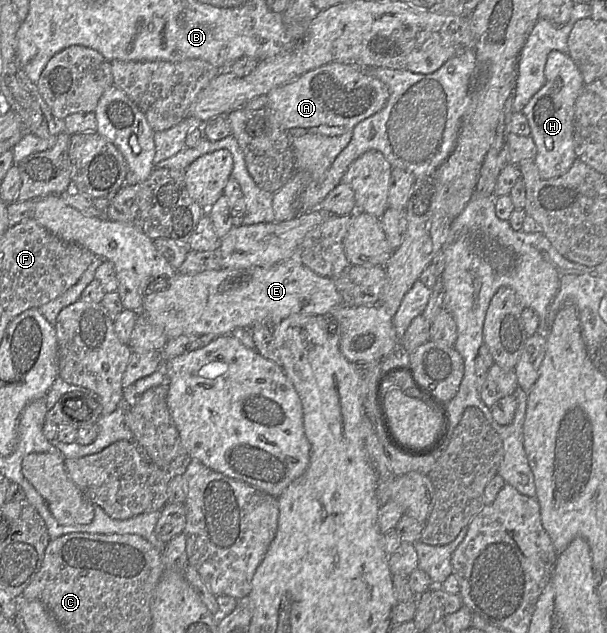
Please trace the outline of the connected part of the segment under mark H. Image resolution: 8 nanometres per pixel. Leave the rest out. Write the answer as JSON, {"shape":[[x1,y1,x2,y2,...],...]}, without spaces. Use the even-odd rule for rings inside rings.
{"shape":[[552,50,546,60,545,84,522,109,528,120,530,136,537,151,534,163,544,179,558,177,567,172,577,156,574,150,575,102,584,86,583,77,569,54]]}

